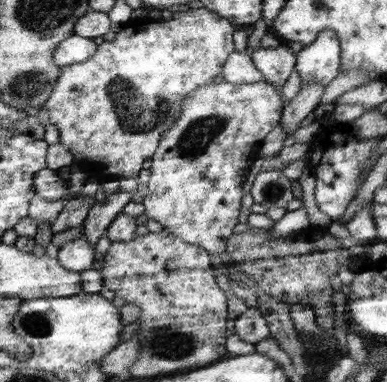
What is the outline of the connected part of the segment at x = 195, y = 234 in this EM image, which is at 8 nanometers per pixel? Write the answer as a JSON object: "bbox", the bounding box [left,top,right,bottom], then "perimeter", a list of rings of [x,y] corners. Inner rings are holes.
{"bbox":[144,81,282,265],"perimeter":[[[222,81],[191,91],[181,103],[181,115],[172,129],[161,139],[157,153],[152,157],[148,194],[144,197],[144,215],[158,221],[166,230],[186,243],[206,248],[224,259],[223,265],[232,265],[227,257],[226,242],[232,235],[240,215],[240,199],[244,197],[242,181],[250,157],[272,129],[281,123],[282,99],[273,85],[267,82],[237,85]]]}

